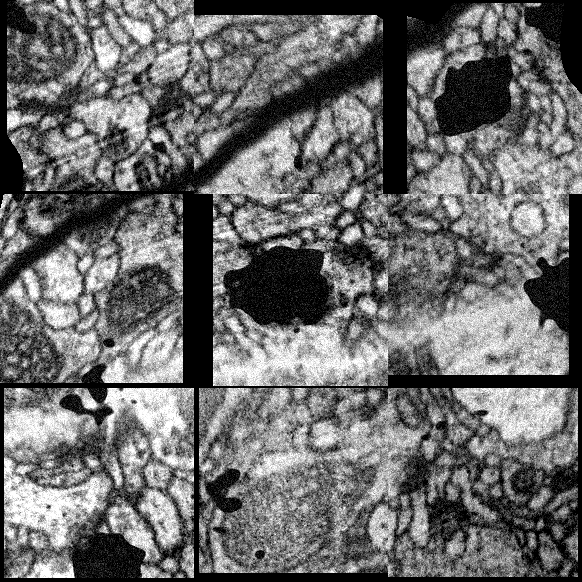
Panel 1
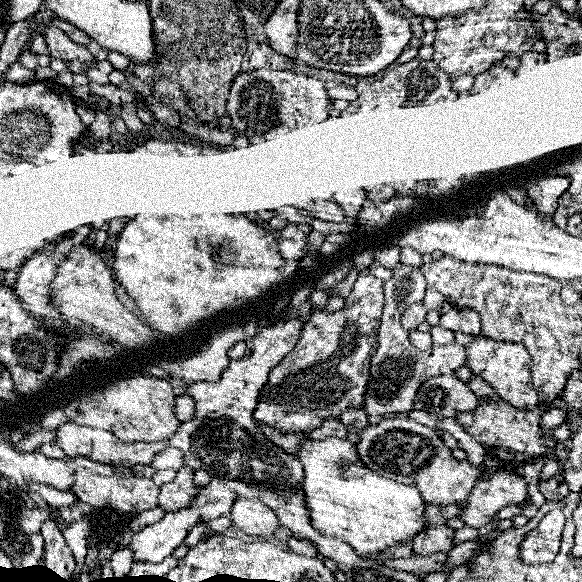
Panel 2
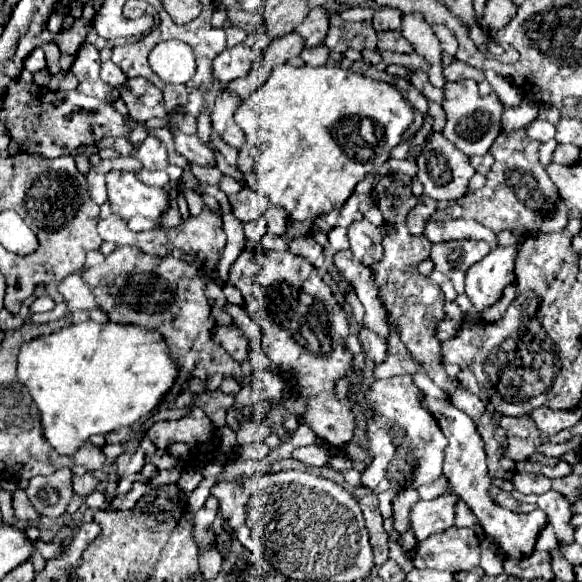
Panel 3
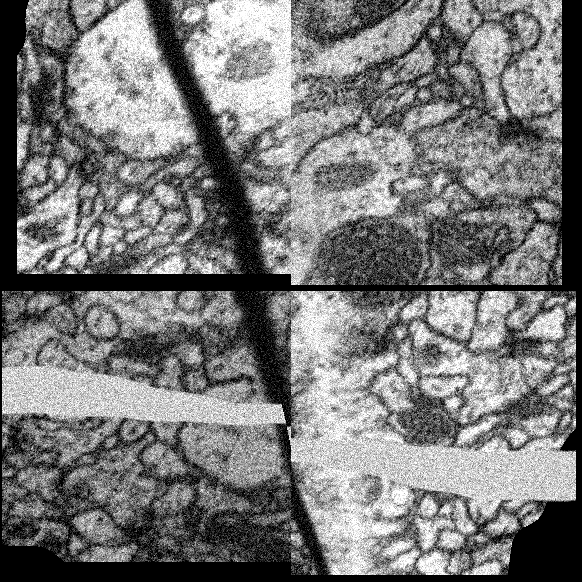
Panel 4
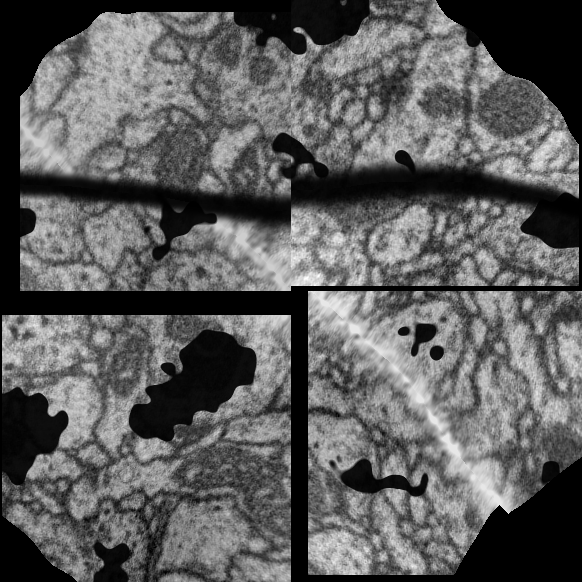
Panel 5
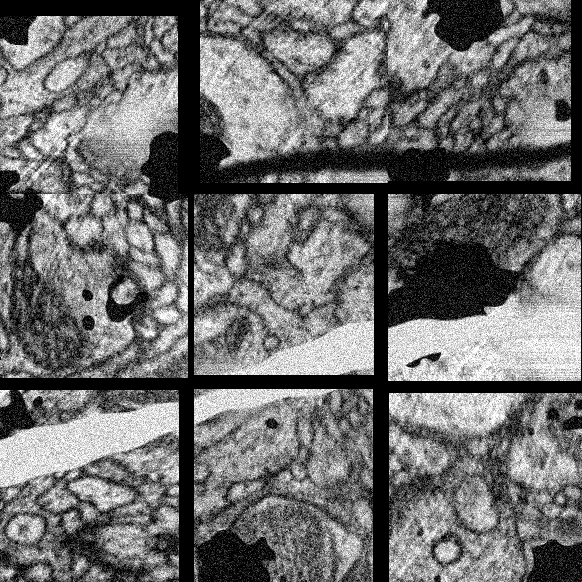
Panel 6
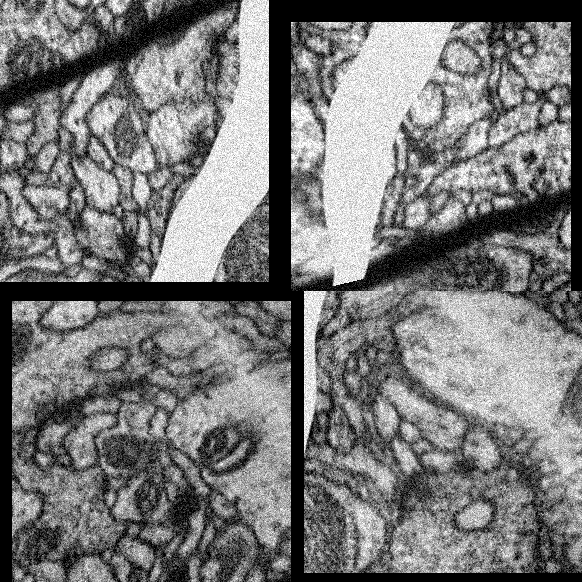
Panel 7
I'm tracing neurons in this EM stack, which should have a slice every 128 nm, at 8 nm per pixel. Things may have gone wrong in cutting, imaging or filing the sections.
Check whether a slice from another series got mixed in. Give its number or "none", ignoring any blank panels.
5

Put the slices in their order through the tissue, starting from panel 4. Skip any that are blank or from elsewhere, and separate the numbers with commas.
4, 1, 3, 7, 6, 2

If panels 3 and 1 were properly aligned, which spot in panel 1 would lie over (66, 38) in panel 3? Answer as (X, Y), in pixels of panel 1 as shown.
(489, 21)

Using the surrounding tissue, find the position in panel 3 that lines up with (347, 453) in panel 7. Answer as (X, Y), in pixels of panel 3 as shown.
(251, 465)

